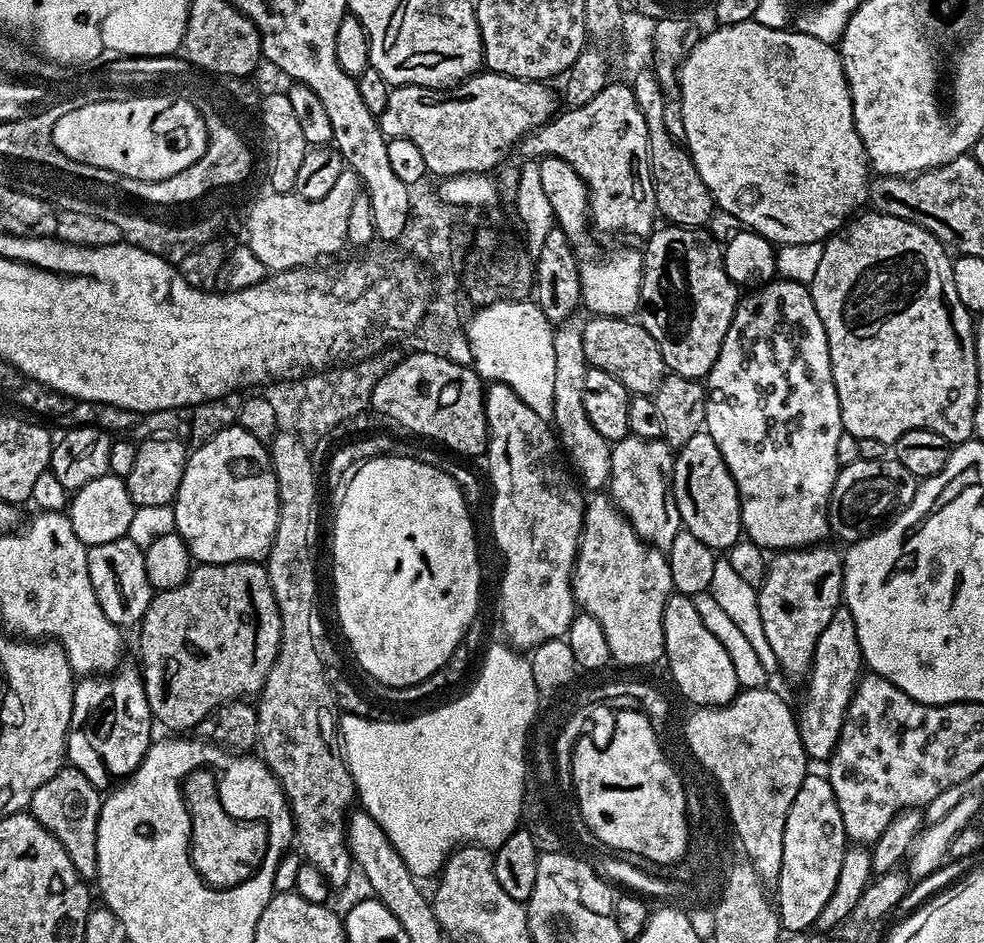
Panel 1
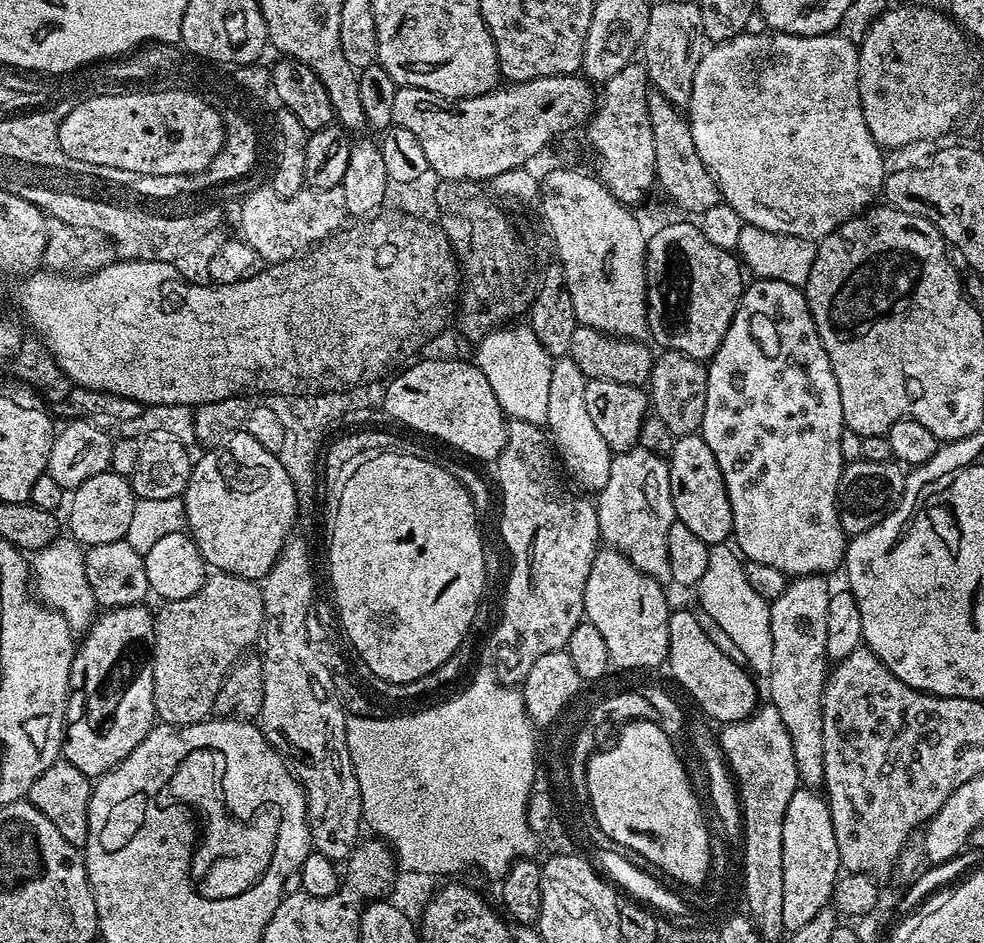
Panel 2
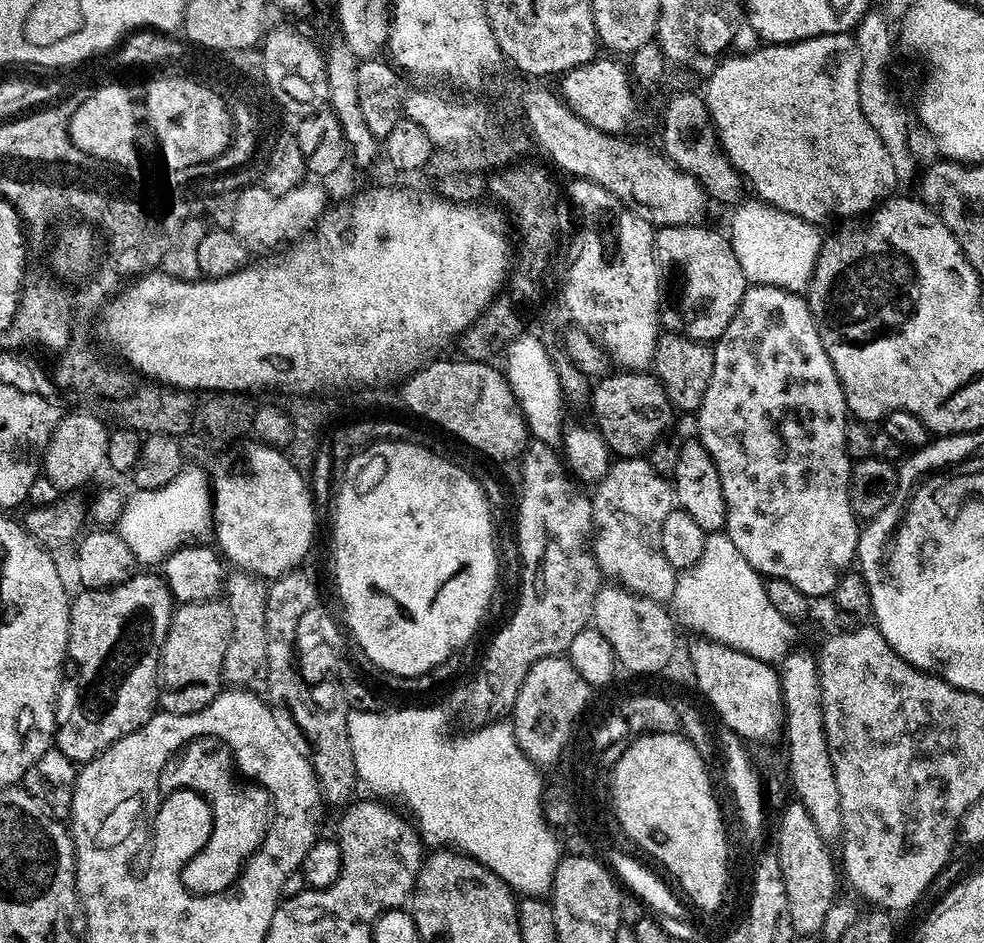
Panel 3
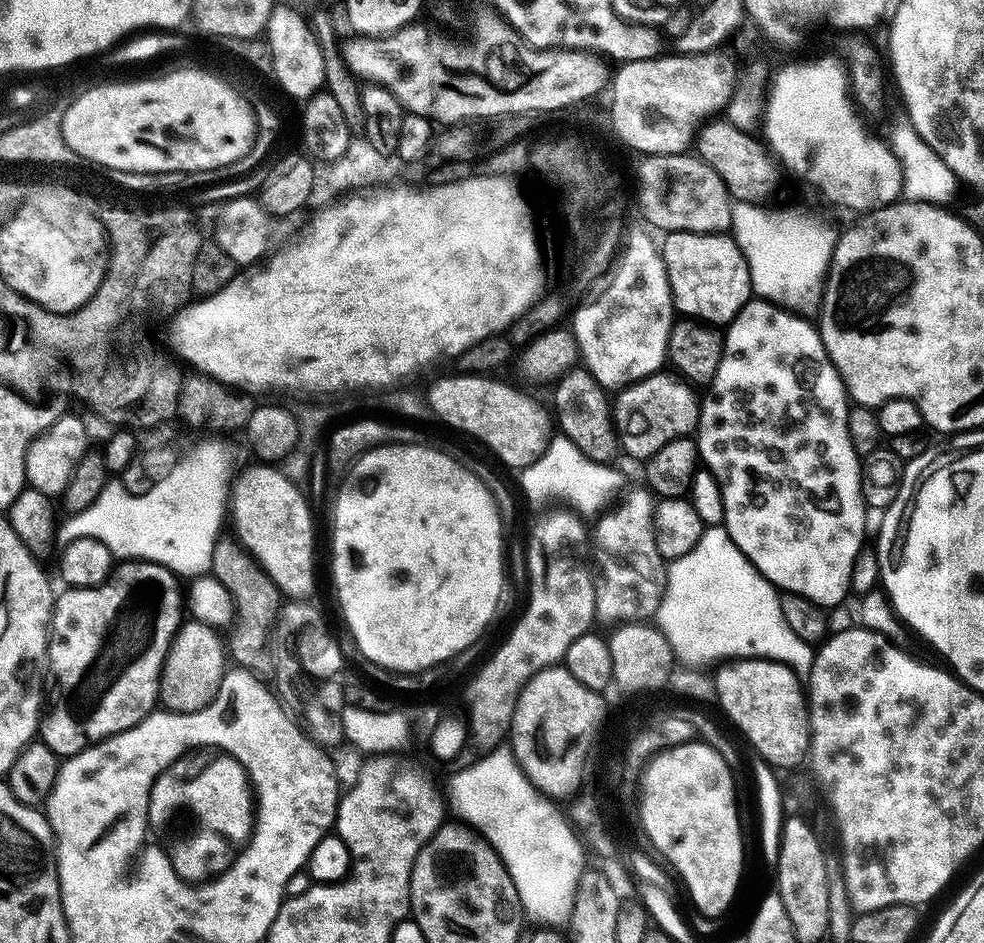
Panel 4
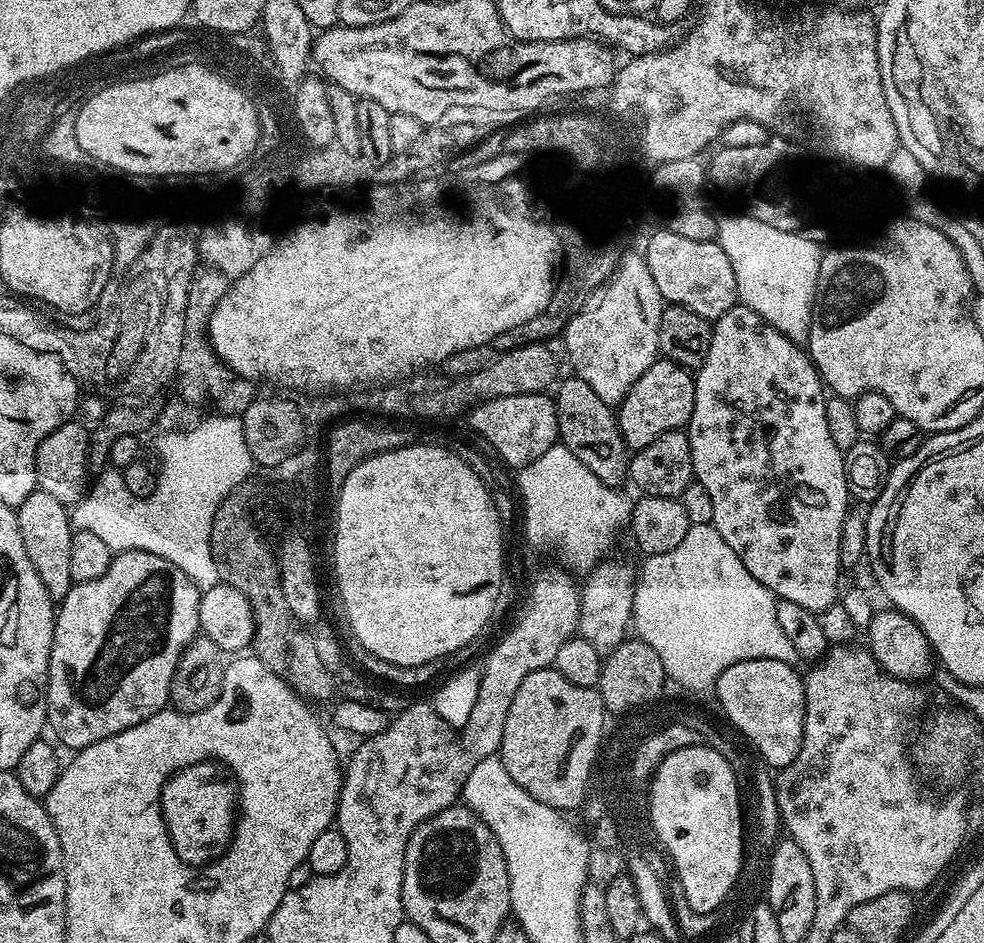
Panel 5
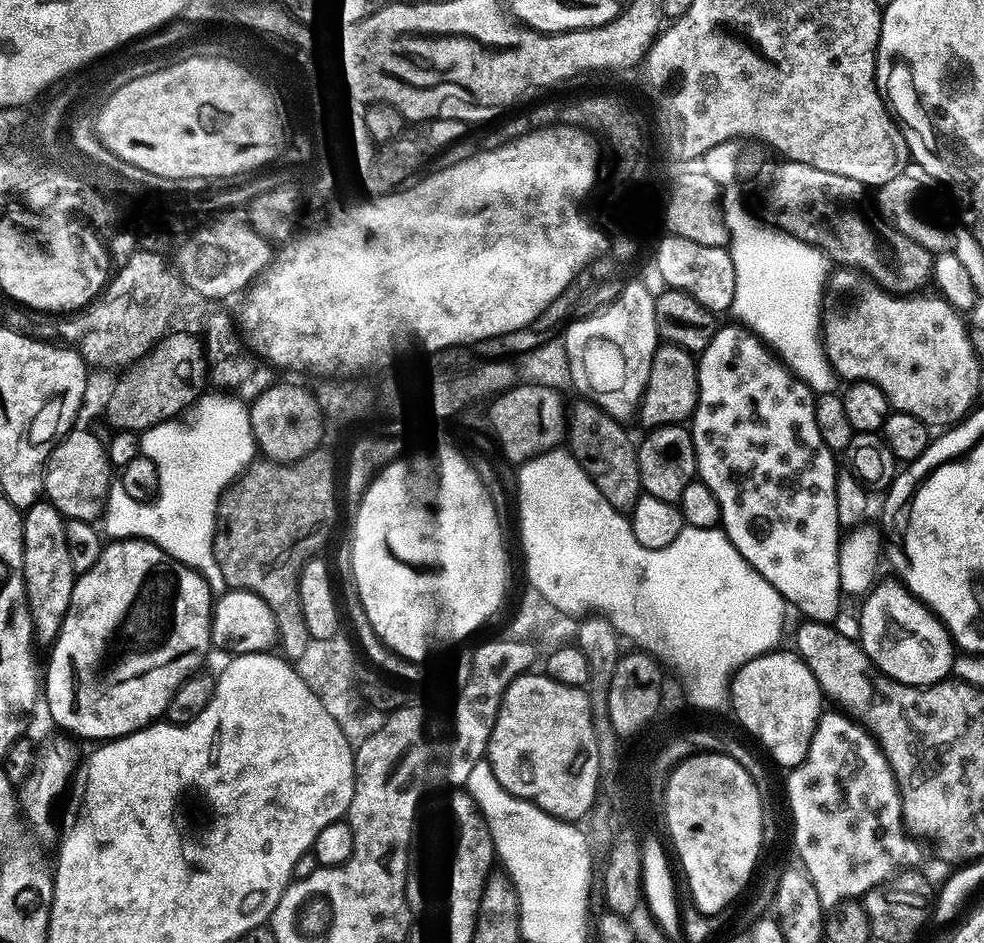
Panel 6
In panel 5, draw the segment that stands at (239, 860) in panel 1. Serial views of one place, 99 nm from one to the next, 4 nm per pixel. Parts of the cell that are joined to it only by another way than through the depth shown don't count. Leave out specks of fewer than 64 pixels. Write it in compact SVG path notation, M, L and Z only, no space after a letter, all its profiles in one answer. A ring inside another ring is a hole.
M202 760L178 769L164 783L160 809L178 858L190 866L203 866L220 857L232 843L238 815L238 788L219 763Z

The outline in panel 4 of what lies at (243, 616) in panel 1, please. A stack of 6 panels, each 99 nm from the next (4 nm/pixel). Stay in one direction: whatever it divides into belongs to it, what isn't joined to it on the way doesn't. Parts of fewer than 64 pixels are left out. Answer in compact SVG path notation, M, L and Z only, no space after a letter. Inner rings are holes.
M200 620L181 623L160 671L159 703L170 712L197 712L218 694L226 671L226 644L221 633Z

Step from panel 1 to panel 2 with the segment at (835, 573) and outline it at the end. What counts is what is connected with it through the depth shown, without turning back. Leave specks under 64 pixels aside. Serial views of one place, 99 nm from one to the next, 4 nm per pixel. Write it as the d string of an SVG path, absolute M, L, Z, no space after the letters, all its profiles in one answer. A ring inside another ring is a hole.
M823 575L797 576L789 579L788 588L770 604L770 634L774 662L770 662L770 674L766 677L768 684L767 699L782 714L790 742L794 742L794 758L798 762L800 783L805 788L819 789L824 783L824 751L822 750L822 702L824 701L824 684L828 681L830 661L826 650L826 609L830 607L832 592Z

